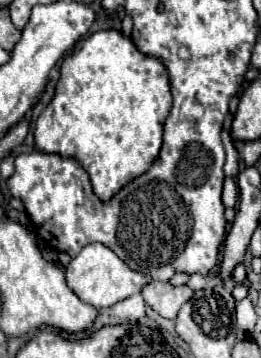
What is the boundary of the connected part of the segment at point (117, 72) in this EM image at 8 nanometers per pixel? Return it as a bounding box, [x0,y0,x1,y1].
[36,29,172,201]

